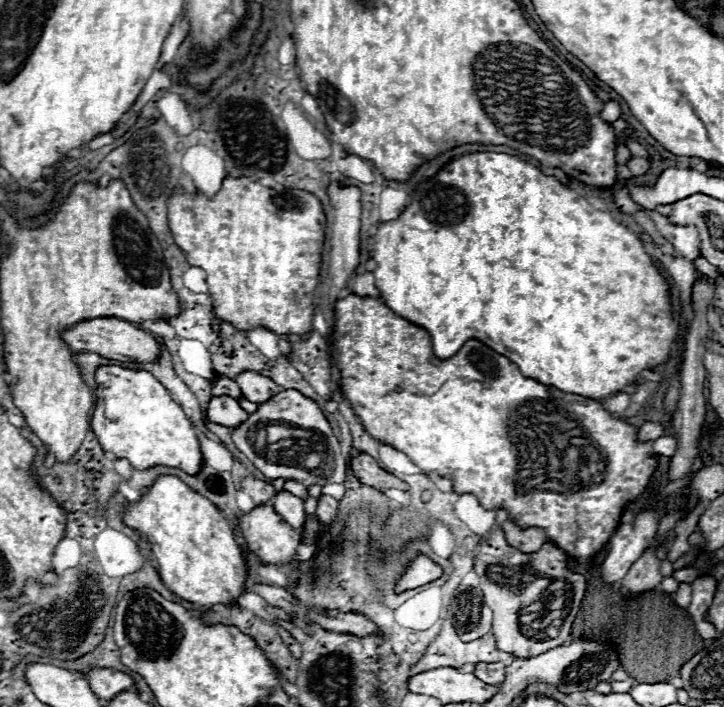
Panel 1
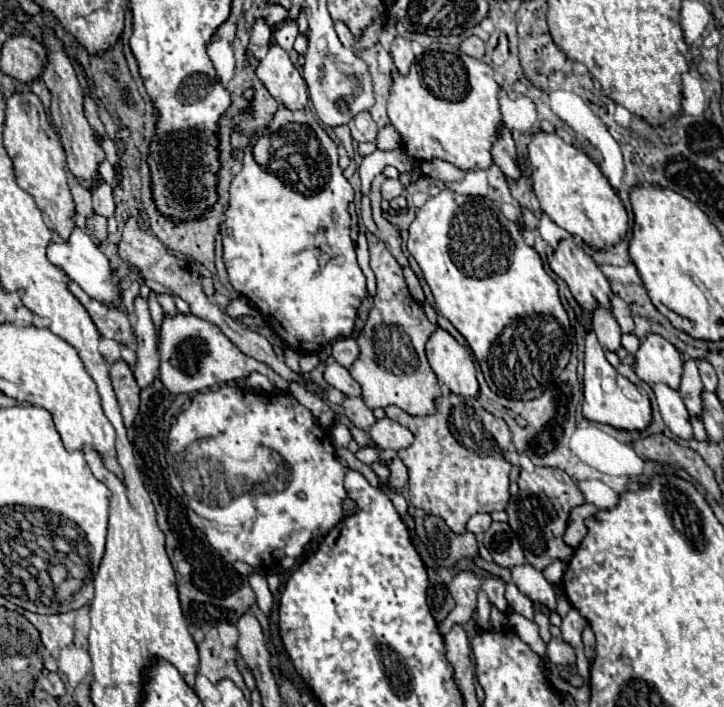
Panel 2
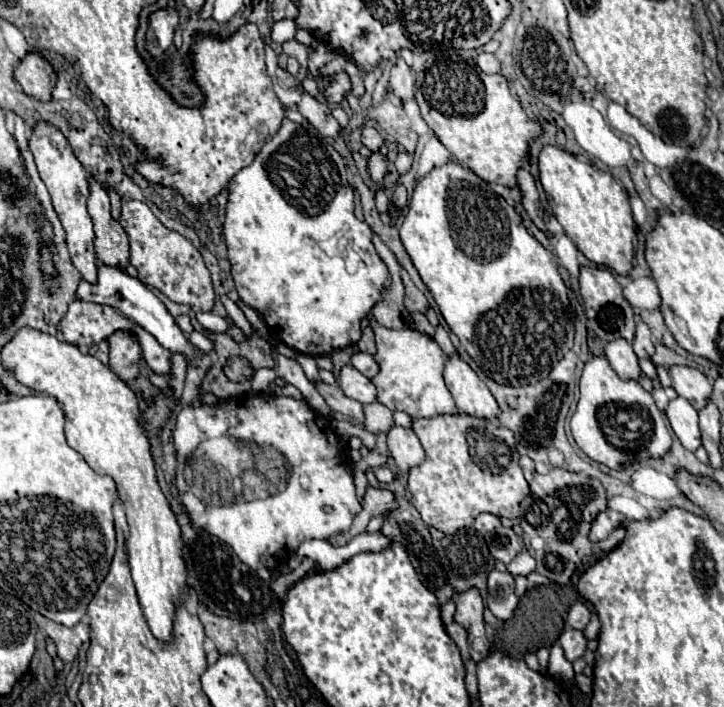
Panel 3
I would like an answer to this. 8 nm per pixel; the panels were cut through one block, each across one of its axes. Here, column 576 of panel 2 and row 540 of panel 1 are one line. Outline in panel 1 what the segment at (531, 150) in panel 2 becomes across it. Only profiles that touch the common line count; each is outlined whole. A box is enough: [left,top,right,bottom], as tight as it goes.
[124,476,248,614]

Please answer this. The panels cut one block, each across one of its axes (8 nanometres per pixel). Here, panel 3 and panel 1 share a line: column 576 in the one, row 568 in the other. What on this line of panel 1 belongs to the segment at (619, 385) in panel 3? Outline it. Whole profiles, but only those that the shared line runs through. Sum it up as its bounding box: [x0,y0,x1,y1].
[394,552,444,594]

